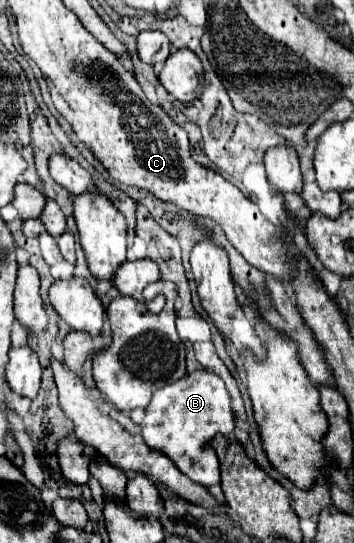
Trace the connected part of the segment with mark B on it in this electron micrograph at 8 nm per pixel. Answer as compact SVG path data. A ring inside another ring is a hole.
M197 370L155 392L141 430L145 442L167 454L185 476L201 486L211 486L215 484L215 464L209 470L209 462L203 462L203 444L207 444L215 432L233 432L233 424L229 394L221 378L209 370Z

